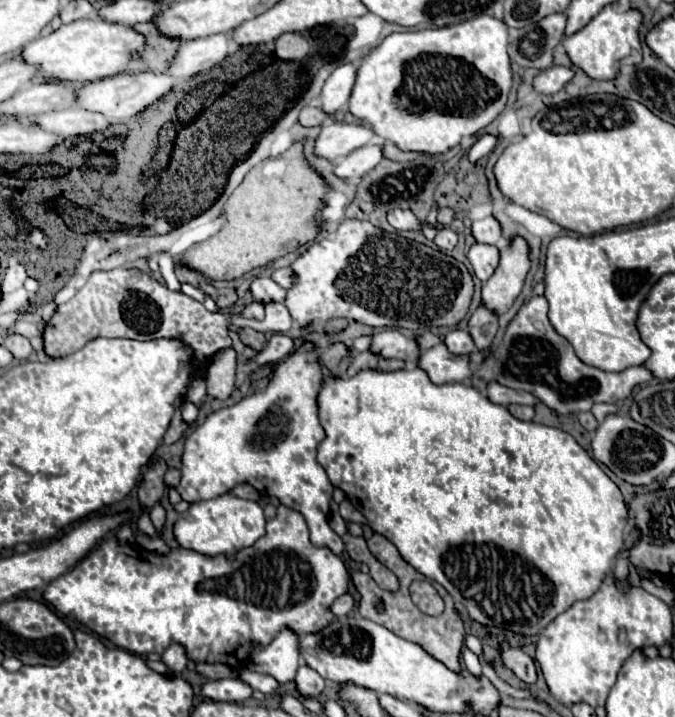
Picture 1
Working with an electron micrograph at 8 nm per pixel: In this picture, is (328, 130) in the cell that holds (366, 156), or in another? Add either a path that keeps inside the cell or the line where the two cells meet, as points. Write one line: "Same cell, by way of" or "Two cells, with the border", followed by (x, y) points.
Two cells, with the border (335, 163), (338, 162), (340, 158), (350, 155), (355, 149), (360, 149), (361, 147), (366, 146), (366, 144), (370, 144), (373, 142)

